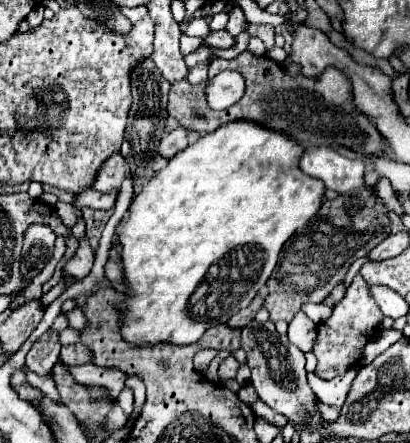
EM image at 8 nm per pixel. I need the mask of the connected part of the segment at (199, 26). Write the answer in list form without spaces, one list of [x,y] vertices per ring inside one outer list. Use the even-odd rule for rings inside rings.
[[[195,19],[195,21],[191,21],[185,29],[181,29],[185,35],[197,35],[197,37],[207,37],[207,33],[209,33],[209,23],[207,23],[207,19]]]

